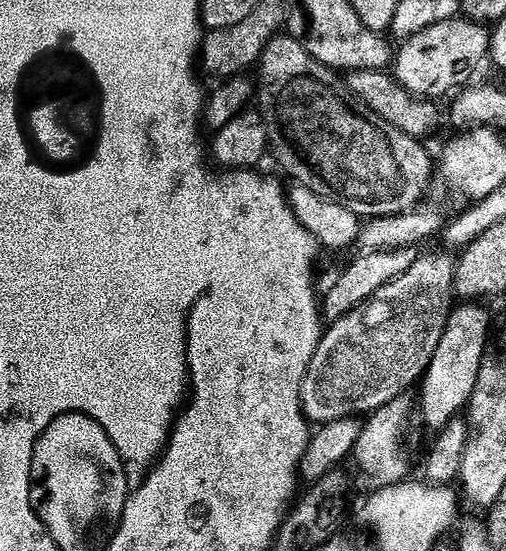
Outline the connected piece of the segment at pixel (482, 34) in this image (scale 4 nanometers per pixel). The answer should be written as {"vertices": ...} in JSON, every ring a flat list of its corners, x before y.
{"vertices":[[466,17,443,21,400,44,401,51,399,47,395,55,395,67,397,63,395,78,416,99,441,101,448,91,458,90,456,82,459,79,459,63,467,67,465,63,469,59,477,59,484,64,489,55,490,42,490,32,478,22,473,22]]}

